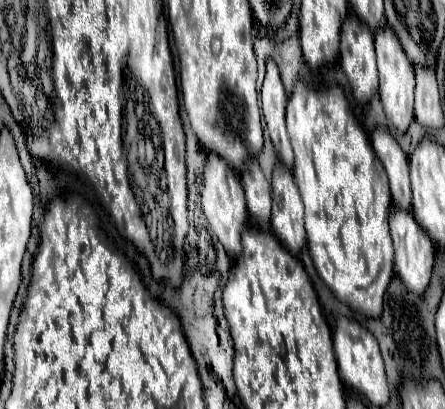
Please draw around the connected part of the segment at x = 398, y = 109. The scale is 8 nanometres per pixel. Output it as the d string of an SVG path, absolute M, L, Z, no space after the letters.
M382 25L378 33L374 33L374 41L376 41L378 77L380 77L378 93L380 93L384 113L396 133L406 133L408 125L414 121L414 67L408 61L406 53L402 51L398 37L394 35L394 31L390 31L388 25Z

